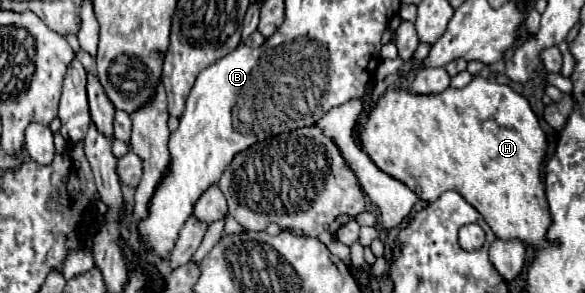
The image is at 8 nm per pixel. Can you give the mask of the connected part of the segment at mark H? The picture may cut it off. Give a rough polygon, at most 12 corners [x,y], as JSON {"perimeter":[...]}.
{"perimeter":[[475,76],[387,88],[359,140],[425,202],[459,192],[535,248],[547,138],[527,98]]}

